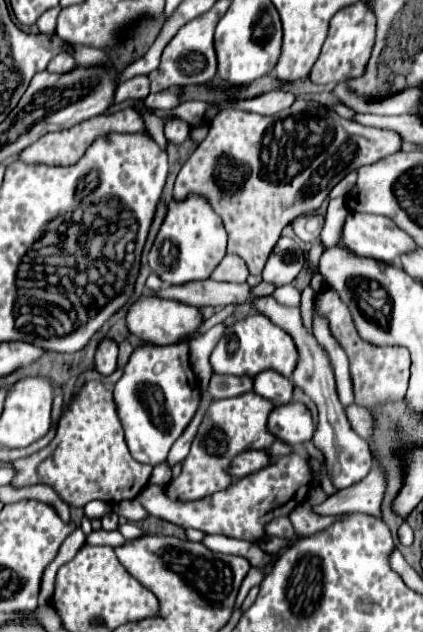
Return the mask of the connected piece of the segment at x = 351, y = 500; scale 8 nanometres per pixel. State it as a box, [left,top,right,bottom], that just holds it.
[313,457,387,519]

